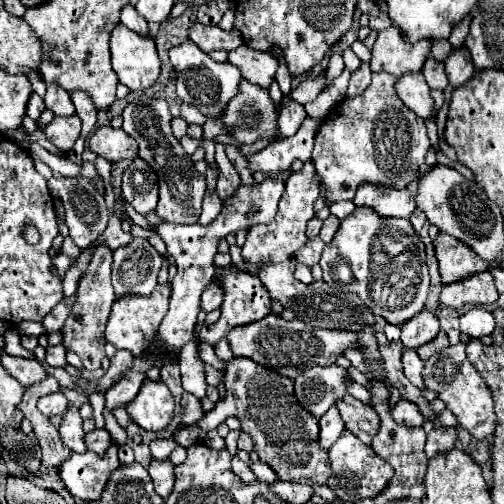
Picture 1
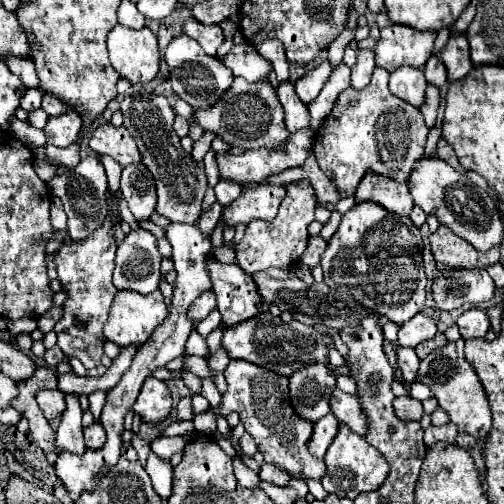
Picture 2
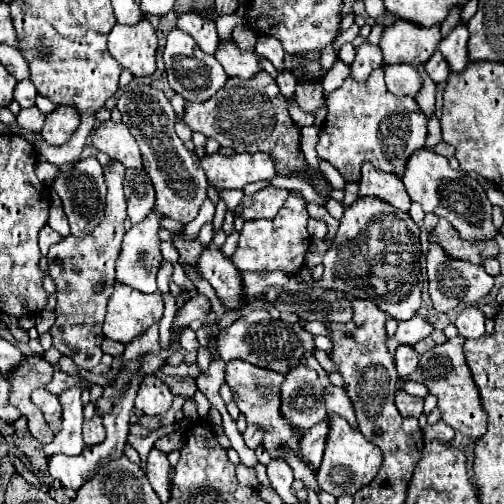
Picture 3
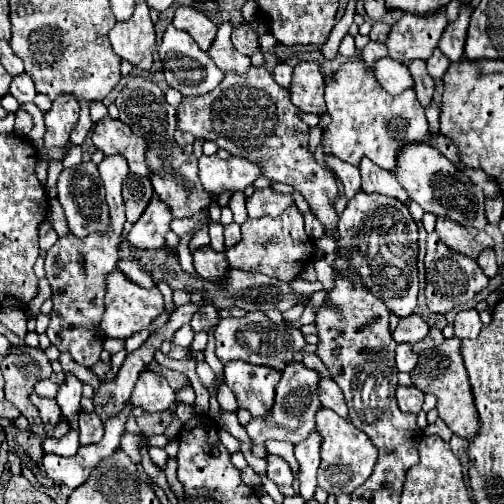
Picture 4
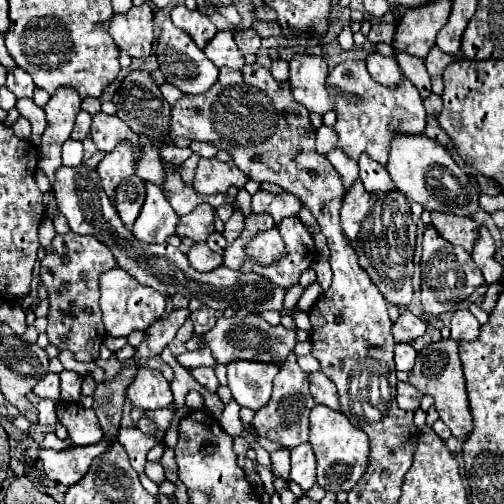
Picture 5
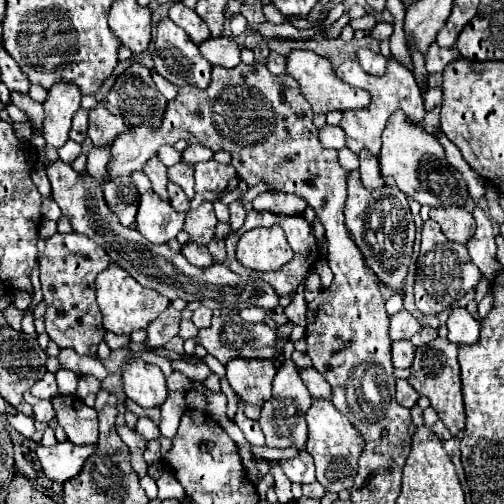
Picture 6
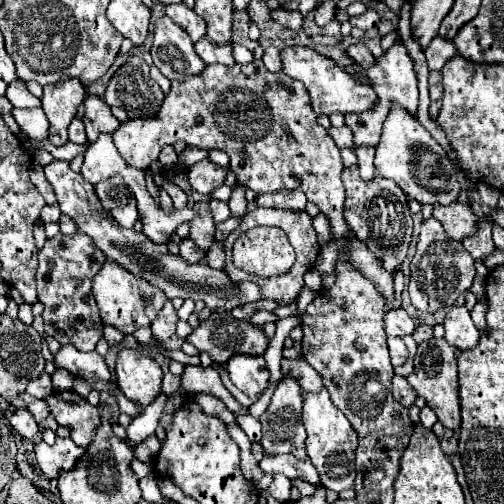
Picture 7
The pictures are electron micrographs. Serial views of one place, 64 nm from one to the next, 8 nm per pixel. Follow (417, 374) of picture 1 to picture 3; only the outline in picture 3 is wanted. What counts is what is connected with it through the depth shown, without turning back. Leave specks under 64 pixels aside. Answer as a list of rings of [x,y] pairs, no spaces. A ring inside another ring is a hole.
[[[398,346],[394,352],[394,362],[396,362],[398,374],[402,378],[408,378],[418,366],[418,354],[414,352],[412,346]]]

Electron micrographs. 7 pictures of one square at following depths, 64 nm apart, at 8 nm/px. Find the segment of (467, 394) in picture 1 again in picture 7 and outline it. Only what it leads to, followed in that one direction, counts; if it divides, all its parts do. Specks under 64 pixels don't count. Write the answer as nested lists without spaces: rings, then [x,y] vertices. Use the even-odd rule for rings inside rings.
[[[430,338],[418,344],[418,354],[414,358],[414,372],[408,376],[408,384],[416,390],[418,396],[426,400],[438,420],[446,426],[456,430],[460,426],[460,402],[458,402],[458,372],[456,372],[456,354],[458,350],[450,346],[444,338]]]

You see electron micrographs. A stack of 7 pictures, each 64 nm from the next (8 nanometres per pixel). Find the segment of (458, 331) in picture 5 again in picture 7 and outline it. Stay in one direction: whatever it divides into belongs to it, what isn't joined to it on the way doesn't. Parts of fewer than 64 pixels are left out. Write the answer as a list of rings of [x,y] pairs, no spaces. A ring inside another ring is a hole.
[[[454,306],[444,318],[444,340],[458,350],[470,350],[478,344],[480,332],[474,326],[470,312],[464,306]]]

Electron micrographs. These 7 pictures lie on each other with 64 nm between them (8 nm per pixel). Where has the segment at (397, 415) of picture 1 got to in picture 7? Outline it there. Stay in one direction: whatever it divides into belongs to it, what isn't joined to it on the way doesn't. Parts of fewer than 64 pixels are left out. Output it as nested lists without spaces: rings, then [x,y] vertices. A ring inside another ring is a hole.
[[[392,376],[392,396],[396,402],[400,402],[402,406],[412,406],[414,404],[414,398],[416,398],[416,392],[410,388],[410,384],[406,382],[404,376]]]

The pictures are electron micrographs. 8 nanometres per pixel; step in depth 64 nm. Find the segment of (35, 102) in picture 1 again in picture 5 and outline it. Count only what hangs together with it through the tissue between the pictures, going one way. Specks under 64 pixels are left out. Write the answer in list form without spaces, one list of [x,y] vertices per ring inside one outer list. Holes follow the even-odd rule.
[[[14,66],[14,68],[8,70],[8,74],[6,74],[6,86],[8,86],[10,92],[16,94],[16,98],[32,98],[34,82],[28,76],[28,72],[24,72],[18,66]]]

